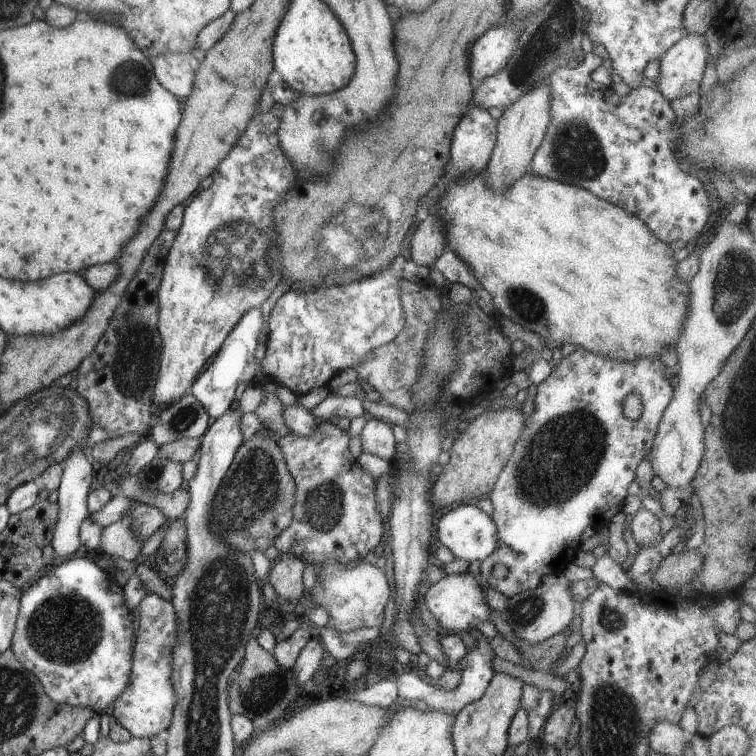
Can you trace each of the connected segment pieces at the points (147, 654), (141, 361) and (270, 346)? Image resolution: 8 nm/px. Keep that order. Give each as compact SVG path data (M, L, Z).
M150 592L143 596L138 605L139 620L134 634L129 680L111 704L108 713L132 737L150 738L165 732L176 701L175 692L171 688L171 648L175 644L175 612L169 601Z
M164 228L153 240L119 304L113 309L107 328L95 348L81 360L73 373L77 380L77 394L87 402L93 426L114 432L111 439L133 432L143 432L147 436L147 430L152 425L151 394L157 380L161 352L161 338L157 332L157 288L165 256L175 235L175 230Z
M399 252L385 270L371 276L359 278L352 283L339 286L325 286L319 290L283 290L267 318L268 332L264 342L265 352L261 359L261 370L275 384L283 384L295 396L309 392L311 388L328 386L330 379L344 368L355 368L363 354L391 342L403 330L405 314L399 300L399 280L403 280L403 264L407 260Z

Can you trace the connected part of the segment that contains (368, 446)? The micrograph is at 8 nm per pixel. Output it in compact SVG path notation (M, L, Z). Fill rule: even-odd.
M371 418L365 421L357 437L360 440L362 451L390 462L395 446L391 429L391 424L382 419Z

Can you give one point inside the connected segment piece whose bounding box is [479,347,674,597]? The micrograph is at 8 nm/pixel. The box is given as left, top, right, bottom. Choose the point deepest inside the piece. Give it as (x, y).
(570, 468)

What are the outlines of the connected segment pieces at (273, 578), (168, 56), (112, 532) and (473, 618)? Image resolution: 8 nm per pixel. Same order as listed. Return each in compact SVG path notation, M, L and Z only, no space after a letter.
M293 554L278 556L270 565L266 581L271 584L275 594L286 601L303 601L306 584L302 580L305 562Z
M160 53L148 57L153 77L166 92L176 98L186 98L191 93L199 56L193 53Z
M125 514L117 522L101 527L101 552L110 554L113 558L121 556L125 560L134 560L139 554L143 542L135 538L131 532L131 518Z
M468 572L445 574L438 582L426 583L422 593L423 602L444 630L477 630L477 626L490 618L491 608L487 605L485 591L474 576Z

